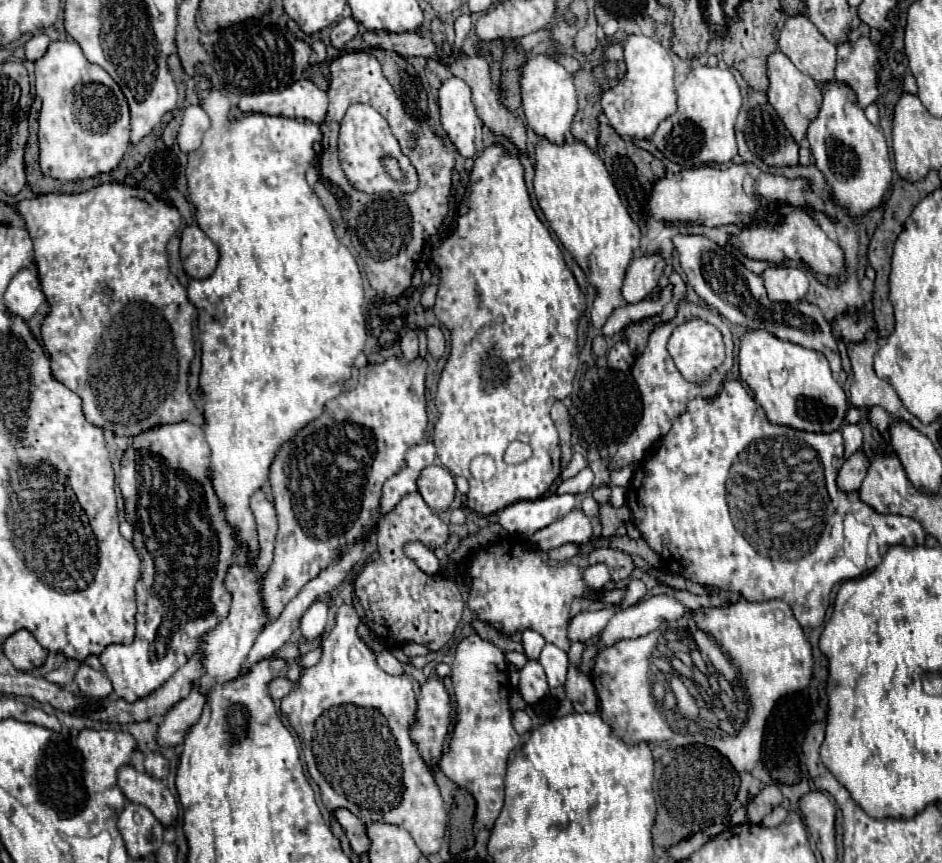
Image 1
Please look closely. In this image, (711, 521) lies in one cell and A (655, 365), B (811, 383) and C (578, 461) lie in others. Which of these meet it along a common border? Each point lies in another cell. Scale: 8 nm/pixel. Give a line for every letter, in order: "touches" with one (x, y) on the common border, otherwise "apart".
A: touches (679, 415)
B: touches (787, 425)
C: apart

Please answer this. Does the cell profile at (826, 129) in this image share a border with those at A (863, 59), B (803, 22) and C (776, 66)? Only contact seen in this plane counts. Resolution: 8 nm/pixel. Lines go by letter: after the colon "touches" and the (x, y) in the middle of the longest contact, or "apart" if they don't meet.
A: touches (852, 91)
B: touches (828, 81)
C: touches (817, 113)

